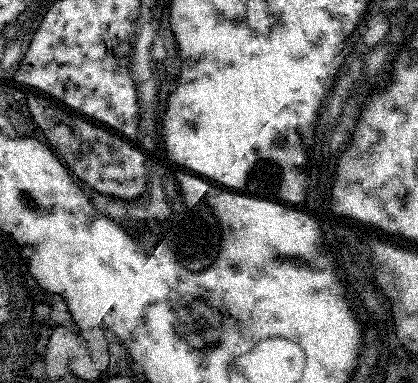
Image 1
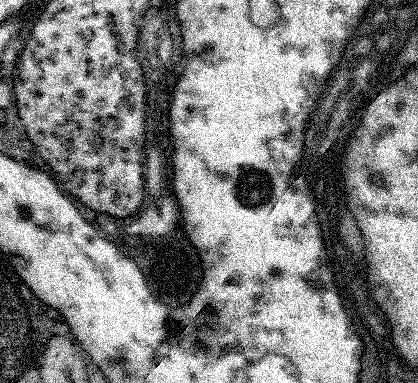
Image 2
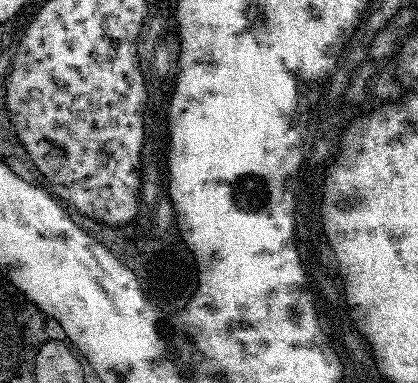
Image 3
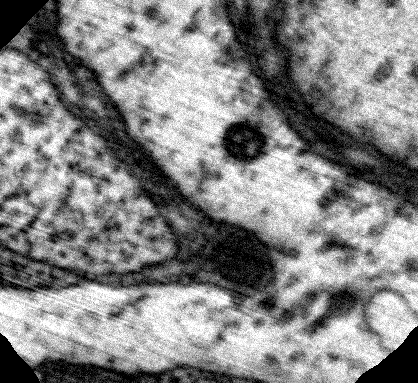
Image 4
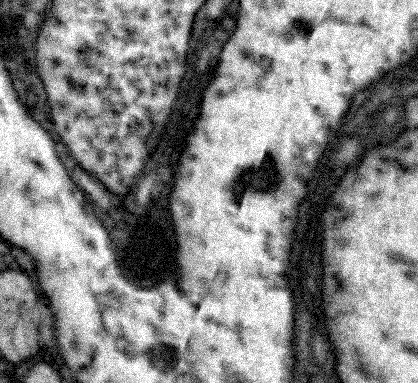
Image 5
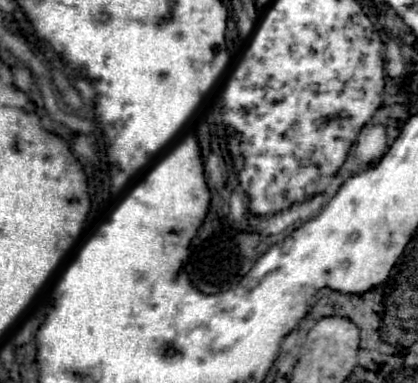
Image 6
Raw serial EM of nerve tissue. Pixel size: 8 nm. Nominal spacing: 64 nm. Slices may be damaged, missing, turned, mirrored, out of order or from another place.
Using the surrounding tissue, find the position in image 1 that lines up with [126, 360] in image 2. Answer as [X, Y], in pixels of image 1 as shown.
[147, 328]

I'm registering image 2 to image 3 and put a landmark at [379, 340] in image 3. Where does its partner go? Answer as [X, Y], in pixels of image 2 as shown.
[403, 315]

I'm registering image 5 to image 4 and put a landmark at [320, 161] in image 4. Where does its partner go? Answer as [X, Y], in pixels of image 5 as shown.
[280, 246]

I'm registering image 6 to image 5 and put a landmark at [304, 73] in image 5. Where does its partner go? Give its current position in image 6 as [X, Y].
[154, 84]

